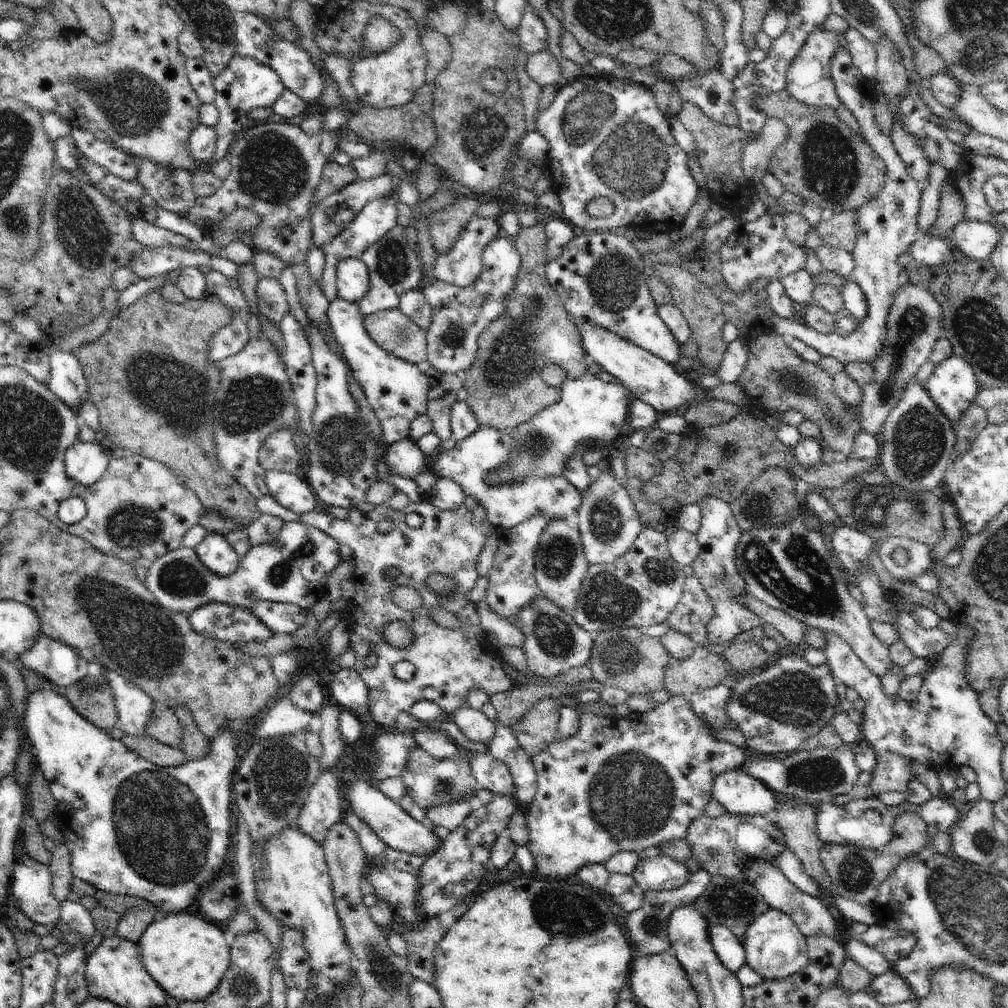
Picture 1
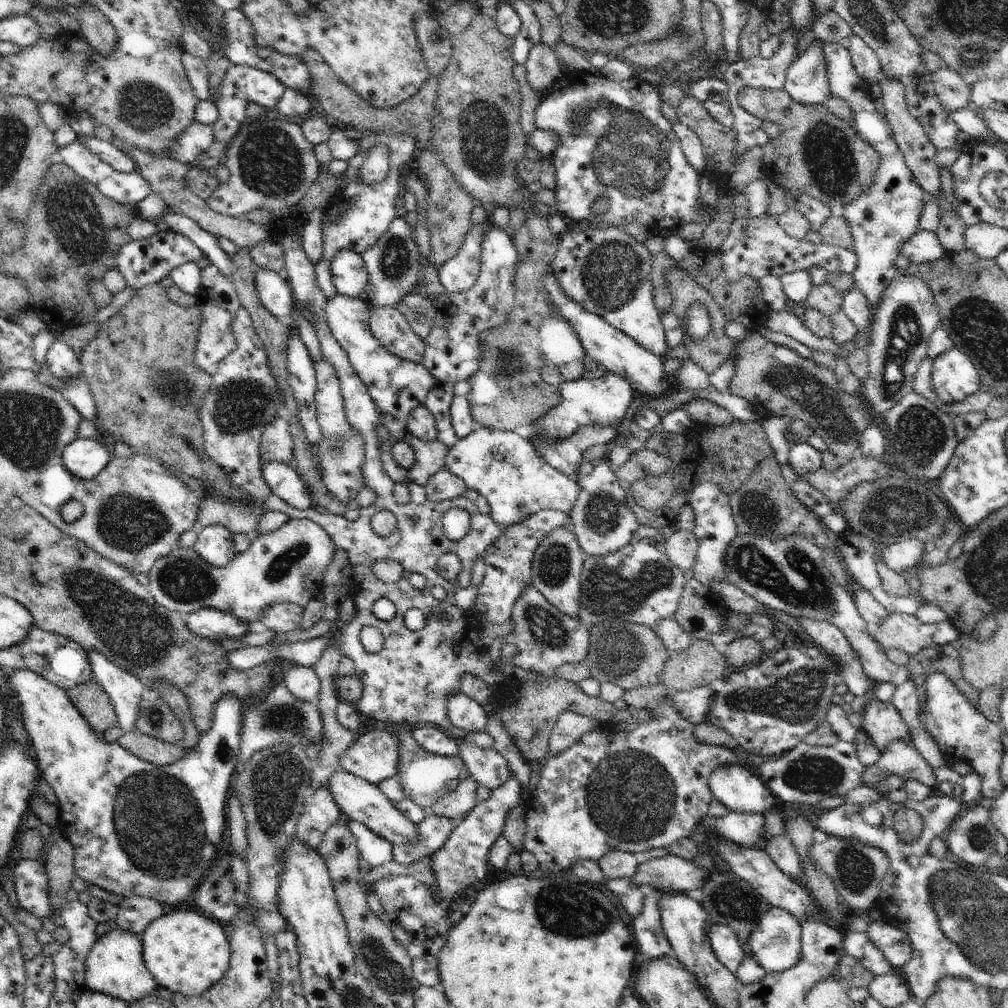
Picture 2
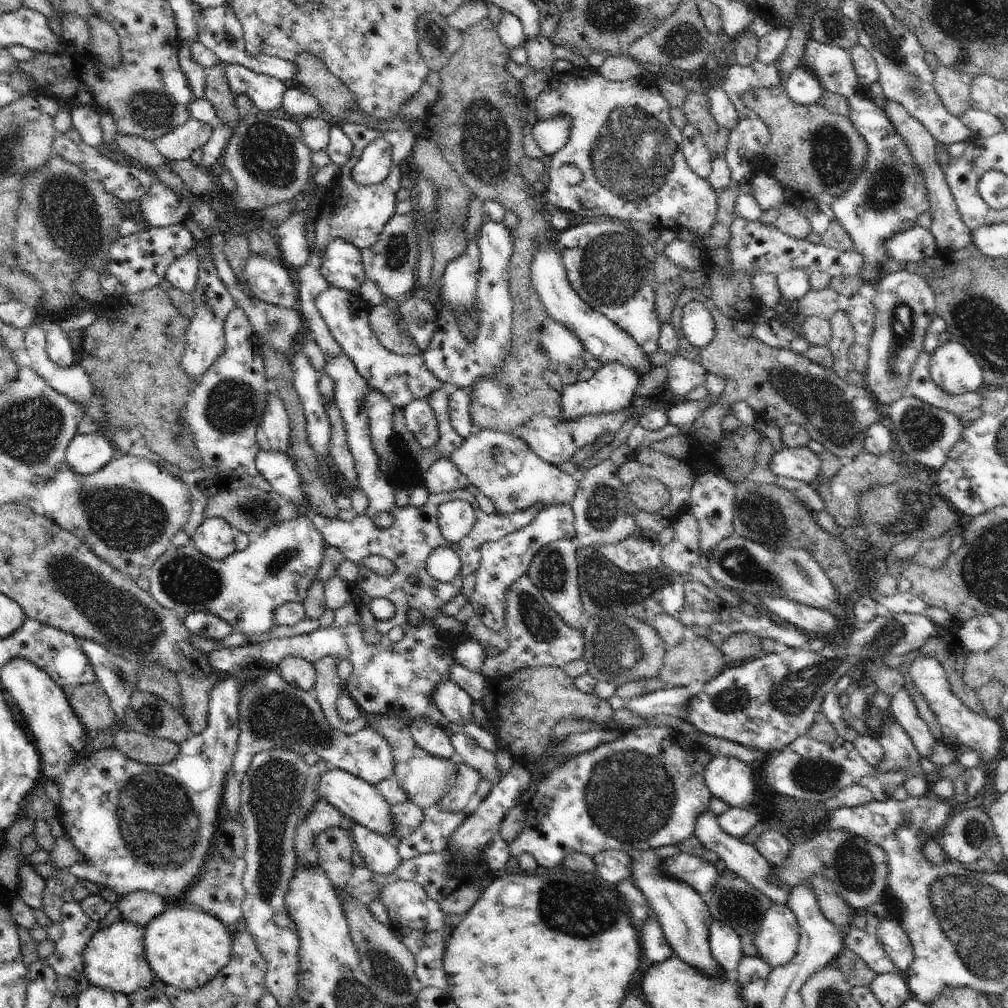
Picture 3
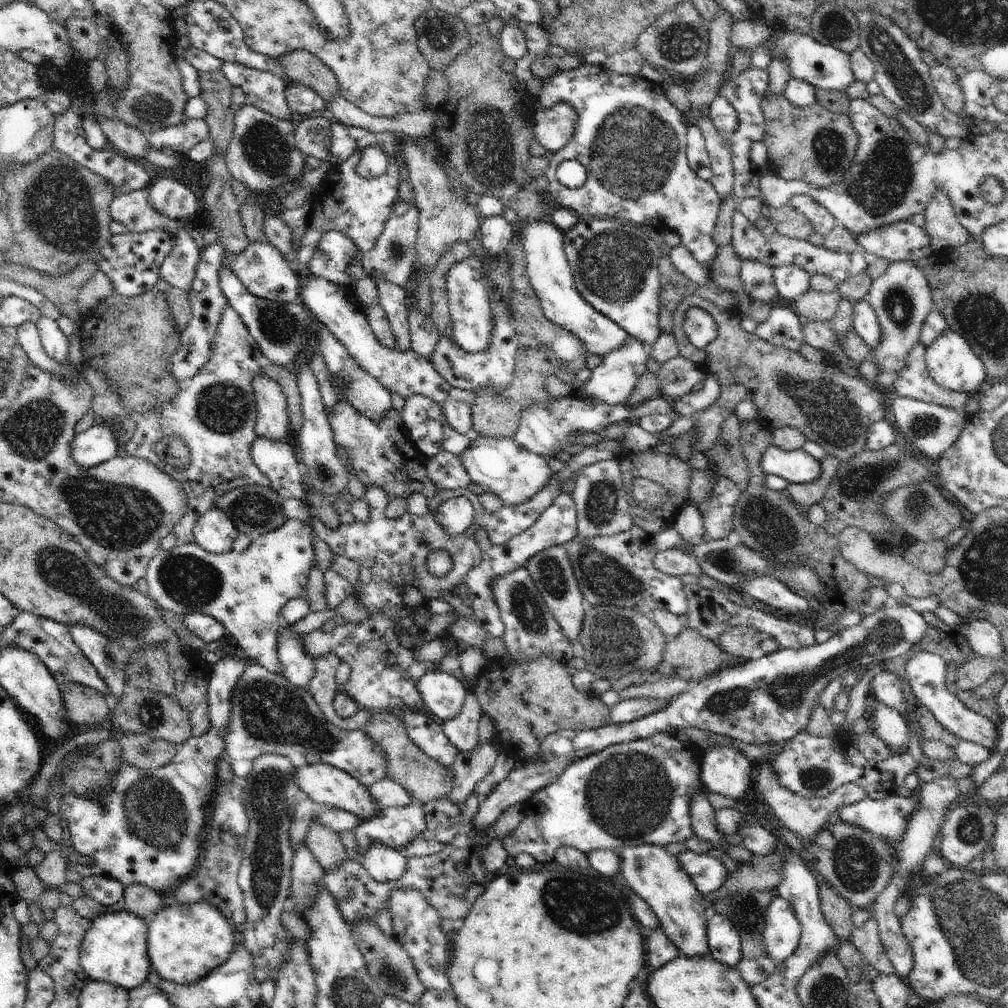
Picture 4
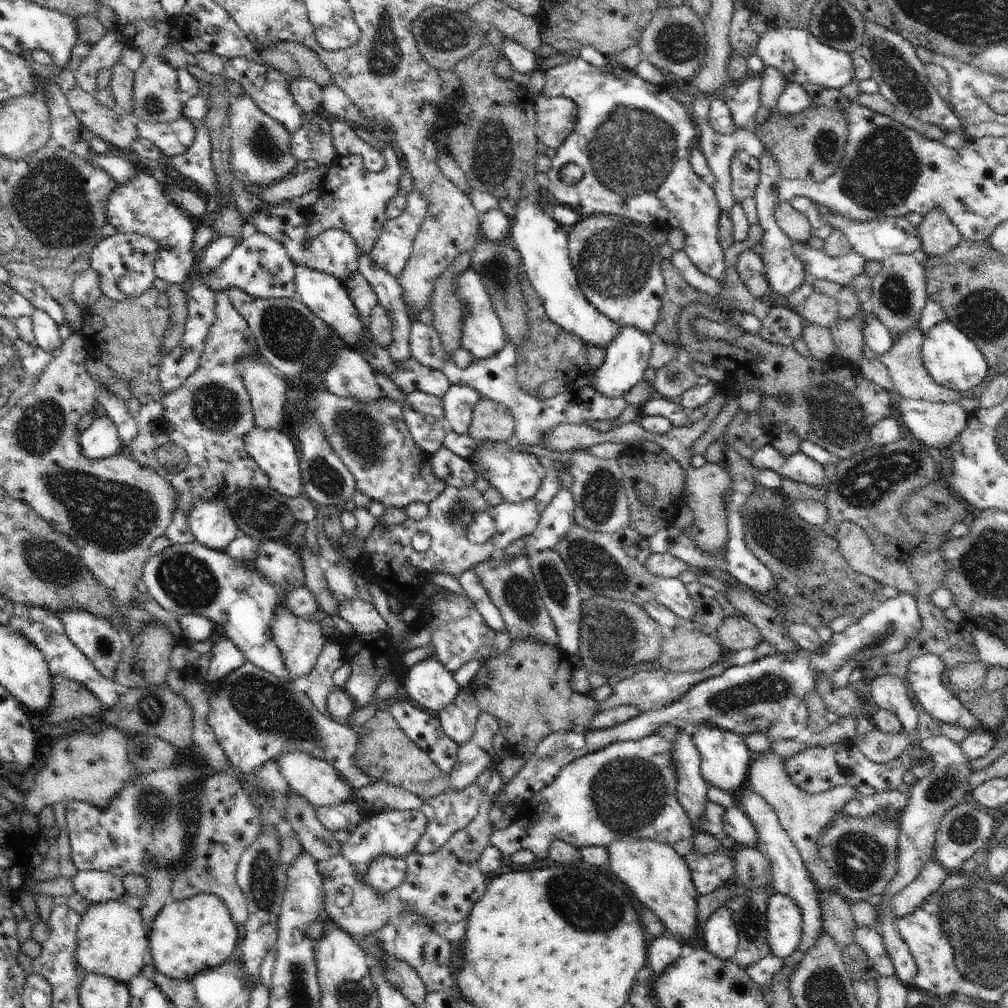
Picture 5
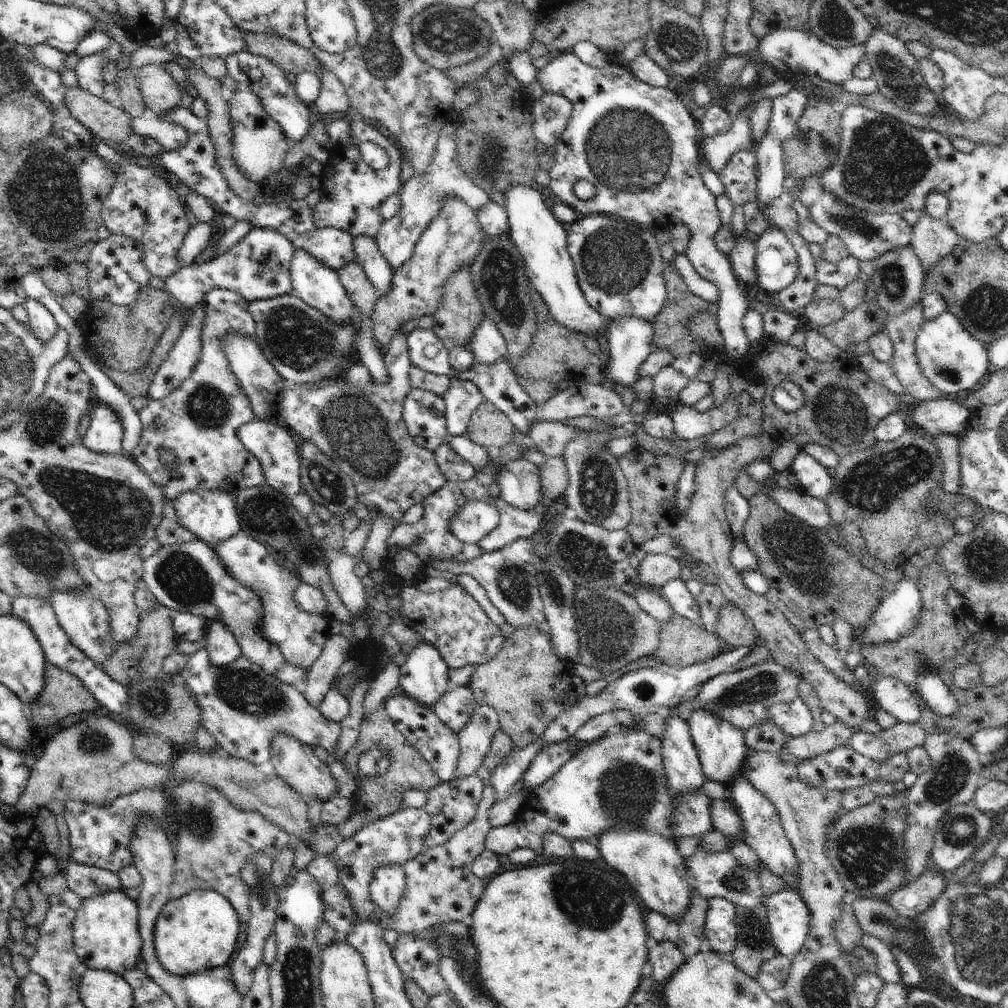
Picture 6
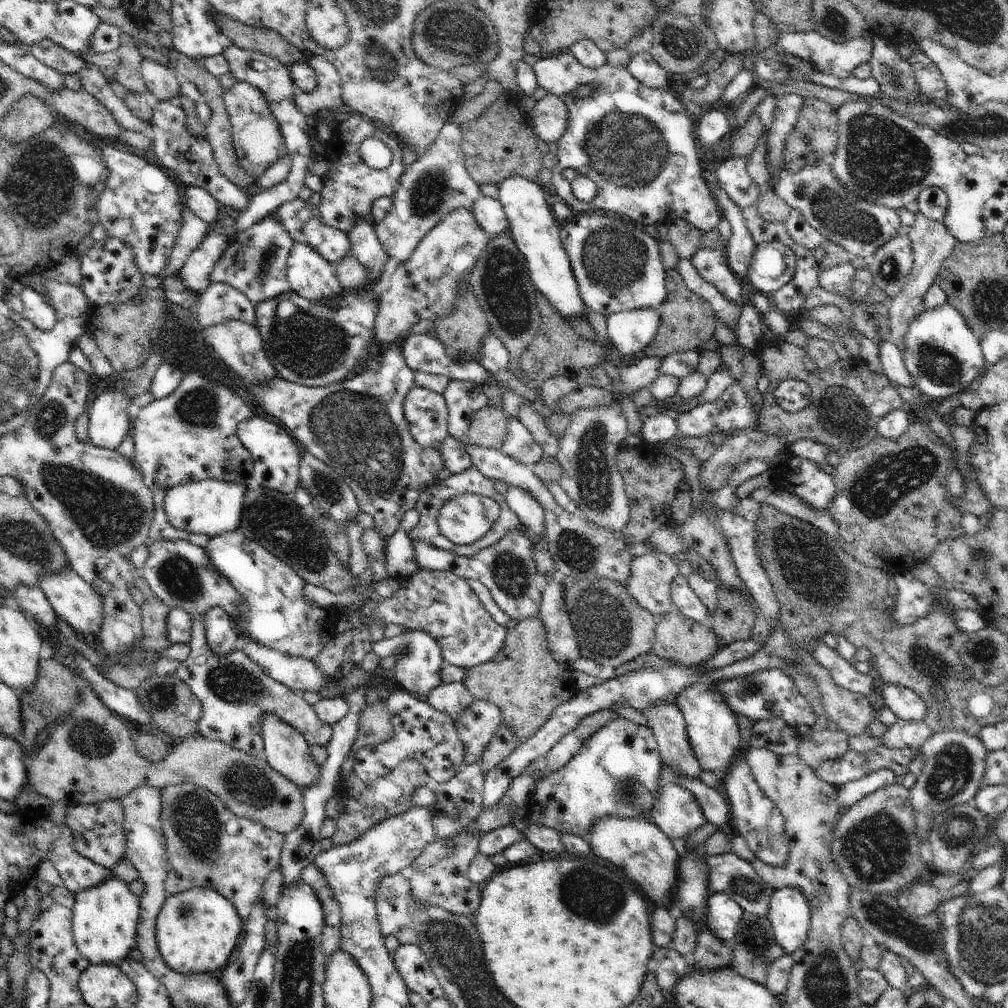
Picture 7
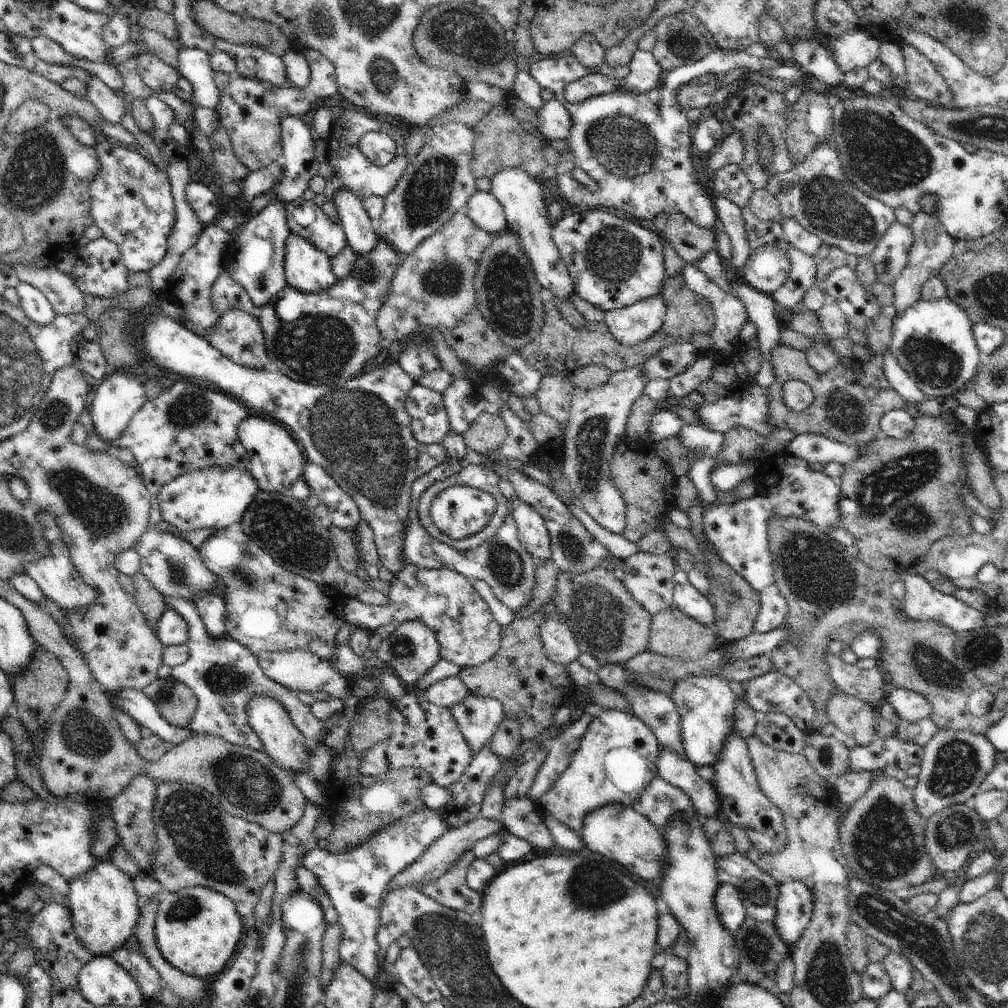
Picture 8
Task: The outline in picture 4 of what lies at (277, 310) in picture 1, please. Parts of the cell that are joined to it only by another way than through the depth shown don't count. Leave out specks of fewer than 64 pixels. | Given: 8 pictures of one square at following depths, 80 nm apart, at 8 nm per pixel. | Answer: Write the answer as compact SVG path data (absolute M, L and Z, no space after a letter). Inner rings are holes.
M270 242L249 243L248 248L229 264L228 268L242 281L242 284L256 296L269 301L294 303L299 301L301 282L293 264Z

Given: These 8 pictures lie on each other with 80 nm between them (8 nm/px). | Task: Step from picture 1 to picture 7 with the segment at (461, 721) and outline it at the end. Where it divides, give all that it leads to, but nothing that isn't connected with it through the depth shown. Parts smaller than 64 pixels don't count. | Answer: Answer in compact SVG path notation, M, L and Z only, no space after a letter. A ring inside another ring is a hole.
M412 629L397 637L384 638L373 643L373 651L380 658L391 654L396 655L397 661L393 672L394 685L414 696L426 700L429 694L443 683L441 677L441 670L444 666L443 656L439 644L426 631Z

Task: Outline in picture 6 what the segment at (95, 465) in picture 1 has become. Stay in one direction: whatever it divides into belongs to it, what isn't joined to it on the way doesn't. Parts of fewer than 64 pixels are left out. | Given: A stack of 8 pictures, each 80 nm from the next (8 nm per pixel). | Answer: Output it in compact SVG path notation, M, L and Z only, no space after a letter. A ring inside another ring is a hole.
M99 403L91 413L91 423L83 434L83 443L90 452L114 454L122 452L123 432L114 408Z

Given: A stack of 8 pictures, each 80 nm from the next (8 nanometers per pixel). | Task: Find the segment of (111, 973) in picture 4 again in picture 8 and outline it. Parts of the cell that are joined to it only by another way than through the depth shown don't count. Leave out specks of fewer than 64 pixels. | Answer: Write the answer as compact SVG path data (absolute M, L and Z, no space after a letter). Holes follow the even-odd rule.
M98 861L86 876L69 884L69 904L72 924L77 939L93 957L114 957L118 949L123 949L126 940L135 932L139 919L139 895L134 890L127 874L116 868L112 862Z

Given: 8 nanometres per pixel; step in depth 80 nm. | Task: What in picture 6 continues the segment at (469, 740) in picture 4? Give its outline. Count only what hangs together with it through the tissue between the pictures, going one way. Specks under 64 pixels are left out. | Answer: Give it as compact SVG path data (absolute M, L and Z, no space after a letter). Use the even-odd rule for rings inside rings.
M453 686L432 708L436 716L459 736L479 707L470 686Z

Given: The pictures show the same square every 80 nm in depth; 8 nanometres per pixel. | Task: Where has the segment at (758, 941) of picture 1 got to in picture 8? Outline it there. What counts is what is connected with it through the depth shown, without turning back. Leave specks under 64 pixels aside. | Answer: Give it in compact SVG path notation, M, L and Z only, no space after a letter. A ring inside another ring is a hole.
M800 881L779 885L773 918L778 936L788 947L795 947L808 928L813 913L812 891Z

